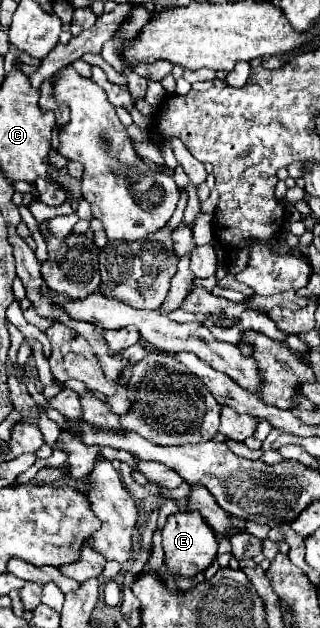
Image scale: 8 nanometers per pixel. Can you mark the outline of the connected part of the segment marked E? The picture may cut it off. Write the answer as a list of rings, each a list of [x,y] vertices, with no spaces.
[[[179,511],[171,515],[161,531],[161,545],[165,553],[165,565],[171,575],[179,577],[195,577],[205,571],[217,555],[217,537],[215,531],[205,523],[205,519],[197,511]]]

